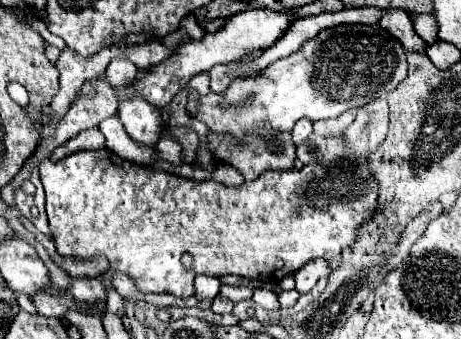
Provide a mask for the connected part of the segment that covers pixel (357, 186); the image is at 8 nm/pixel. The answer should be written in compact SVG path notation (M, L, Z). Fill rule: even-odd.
M107 148L75 152L59 162L47 158L39 164L39 174L47 196L47 218L57 252L83 258L101 254L111 262L105 278L73 278L67 292L83 302L105 302L103 282L111 282L111 274L117 270L129 274L141 292L169 292L179 298L193 296L193 278L199 274L215 278L235 274L279 284L287 274L297 272L307 262L315 258L331 260L339 256L345 246L353 246L357 228L373 218L377 206L377 180L369 174L367 164L345 158L341 158L341 168L311 162L301 170L269 170L237 188L215 180L199 182L151 166L139 166ZM183 254L193 256L191 268L183 266Z

